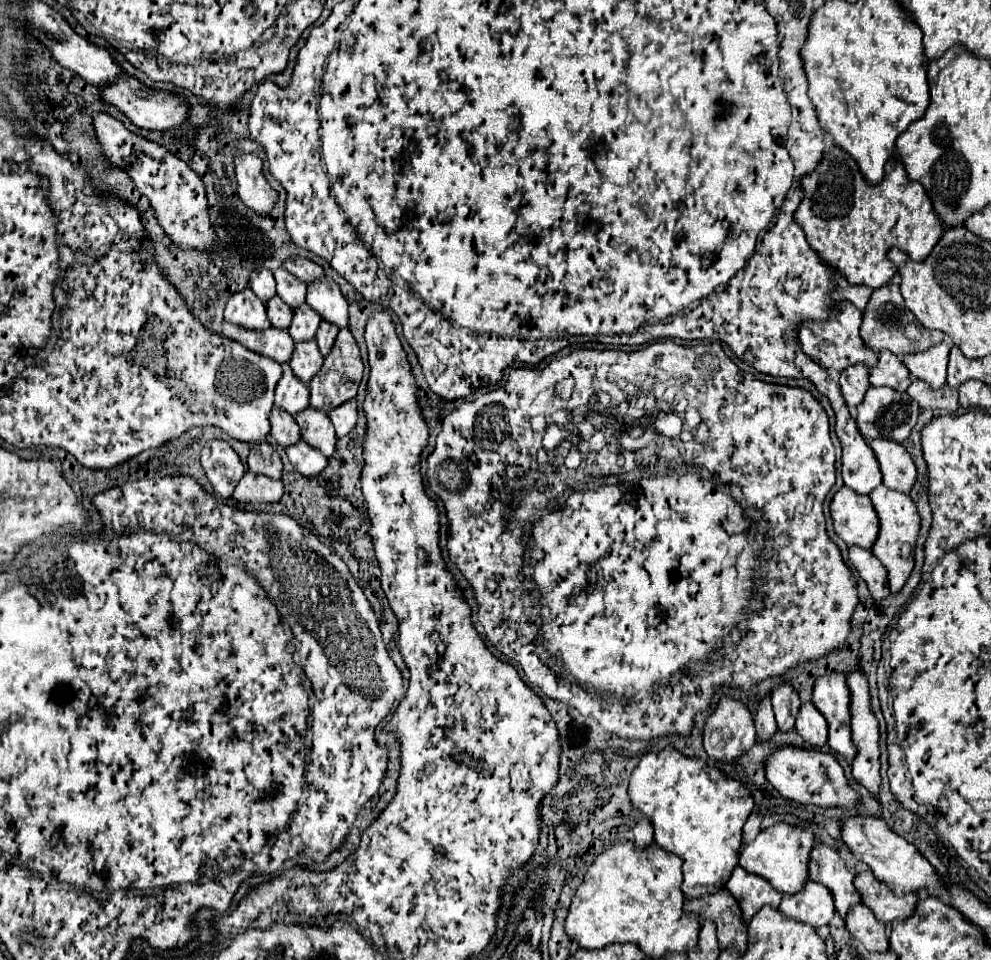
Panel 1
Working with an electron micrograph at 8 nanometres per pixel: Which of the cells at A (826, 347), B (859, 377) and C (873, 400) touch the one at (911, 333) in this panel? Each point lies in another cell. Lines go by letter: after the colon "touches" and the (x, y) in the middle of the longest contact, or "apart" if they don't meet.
A: touches (861, 336)
B: apart
C: apart

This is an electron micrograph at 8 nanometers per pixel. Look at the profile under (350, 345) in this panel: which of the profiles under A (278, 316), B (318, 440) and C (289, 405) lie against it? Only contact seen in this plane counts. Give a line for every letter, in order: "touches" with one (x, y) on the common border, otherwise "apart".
A: apart
B: touches (317, 409)
C: touches (308, 394)

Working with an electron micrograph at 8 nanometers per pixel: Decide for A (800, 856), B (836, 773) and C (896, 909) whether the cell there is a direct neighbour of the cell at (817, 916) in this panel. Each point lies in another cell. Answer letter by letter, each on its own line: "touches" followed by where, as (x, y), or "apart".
A: touches (798, 892)
B: apart
C: apart

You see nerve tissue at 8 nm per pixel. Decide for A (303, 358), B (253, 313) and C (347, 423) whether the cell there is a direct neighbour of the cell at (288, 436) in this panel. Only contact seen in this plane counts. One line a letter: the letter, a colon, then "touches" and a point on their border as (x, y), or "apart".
A: apart
B: apart
C: apart

